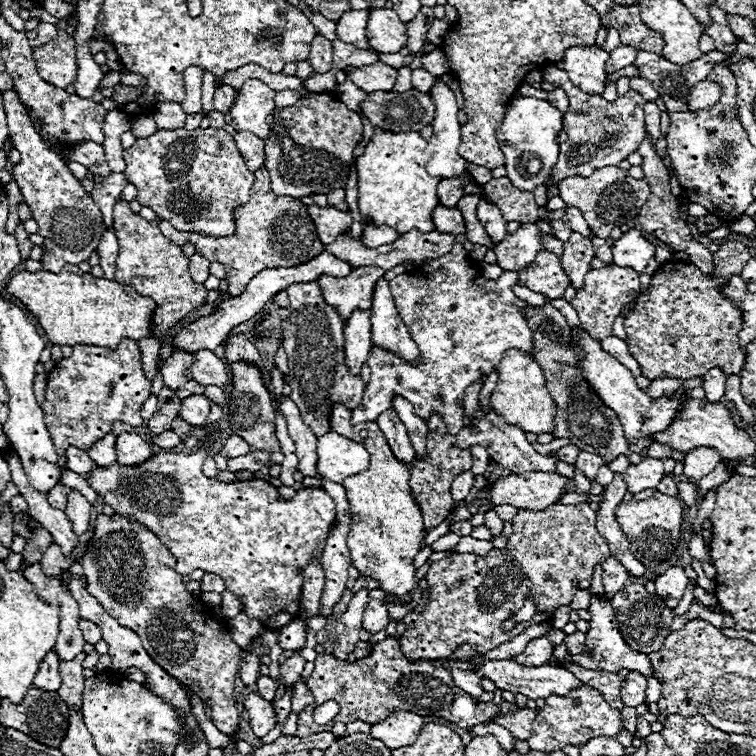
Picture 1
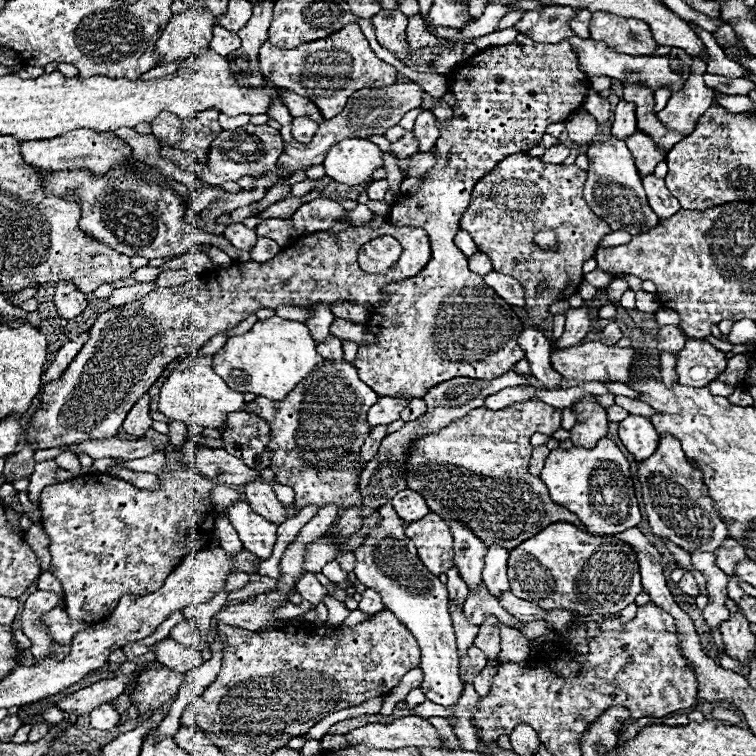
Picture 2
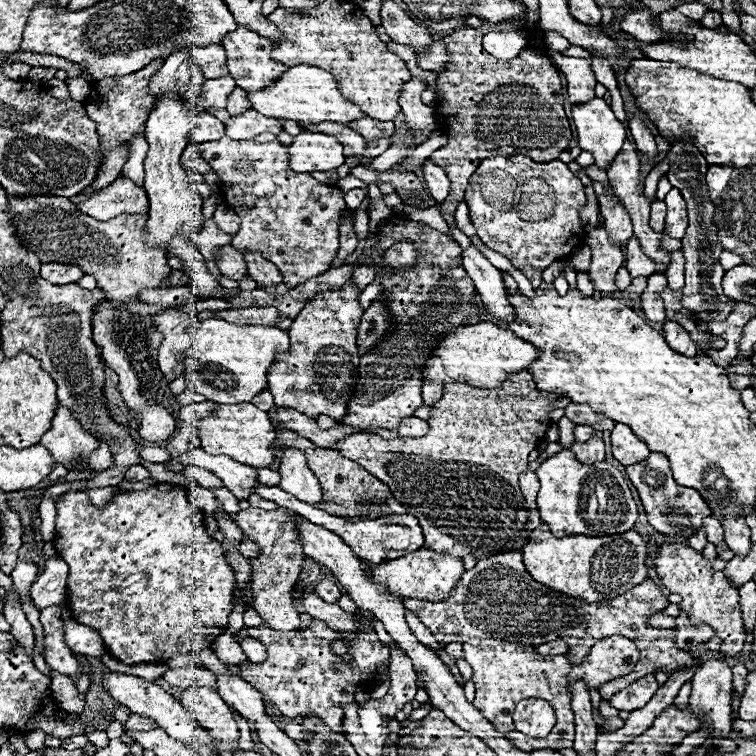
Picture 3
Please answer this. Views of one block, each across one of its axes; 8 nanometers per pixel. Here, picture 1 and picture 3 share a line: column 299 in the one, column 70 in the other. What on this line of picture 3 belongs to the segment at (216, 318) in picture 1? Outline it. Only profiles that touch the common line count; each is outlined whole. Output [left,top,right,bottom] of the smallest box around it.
[40,264,84,284]

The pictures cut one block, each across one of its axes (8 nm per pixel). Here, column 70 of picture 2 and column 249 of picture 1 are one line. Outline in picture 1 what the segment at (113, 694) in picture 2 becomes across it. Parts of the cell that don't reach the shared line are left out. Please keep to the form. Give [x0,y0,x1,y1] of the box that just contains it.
[244,692,276,738]

